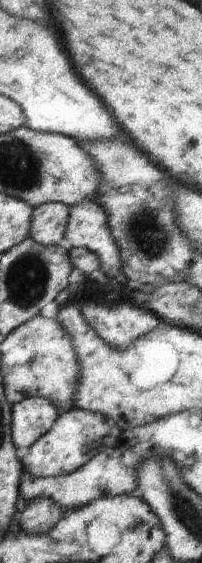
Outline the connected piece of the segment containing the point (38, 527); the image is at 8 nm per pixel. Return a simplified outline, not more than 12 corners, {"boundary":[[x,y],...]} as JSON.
{"boundary":[[51,499],[27,502],[17,514],[29,534],[52,529],[63,509]]}

